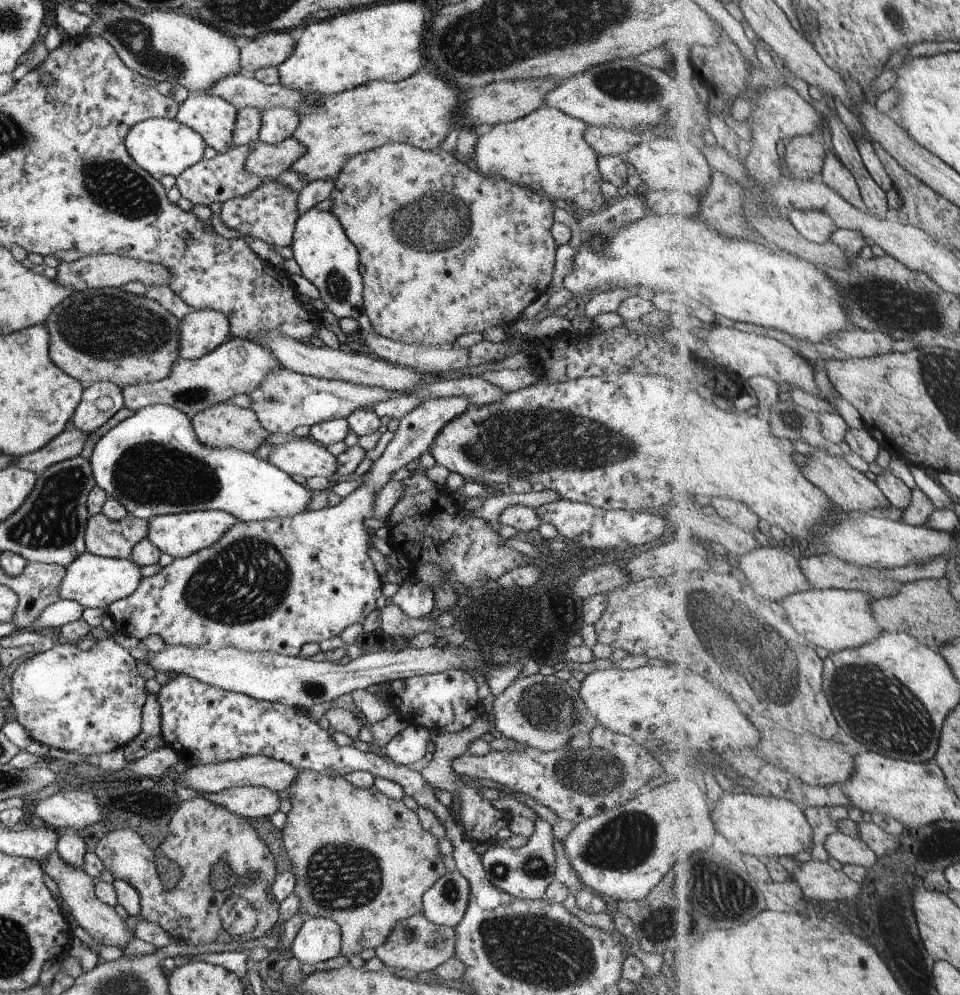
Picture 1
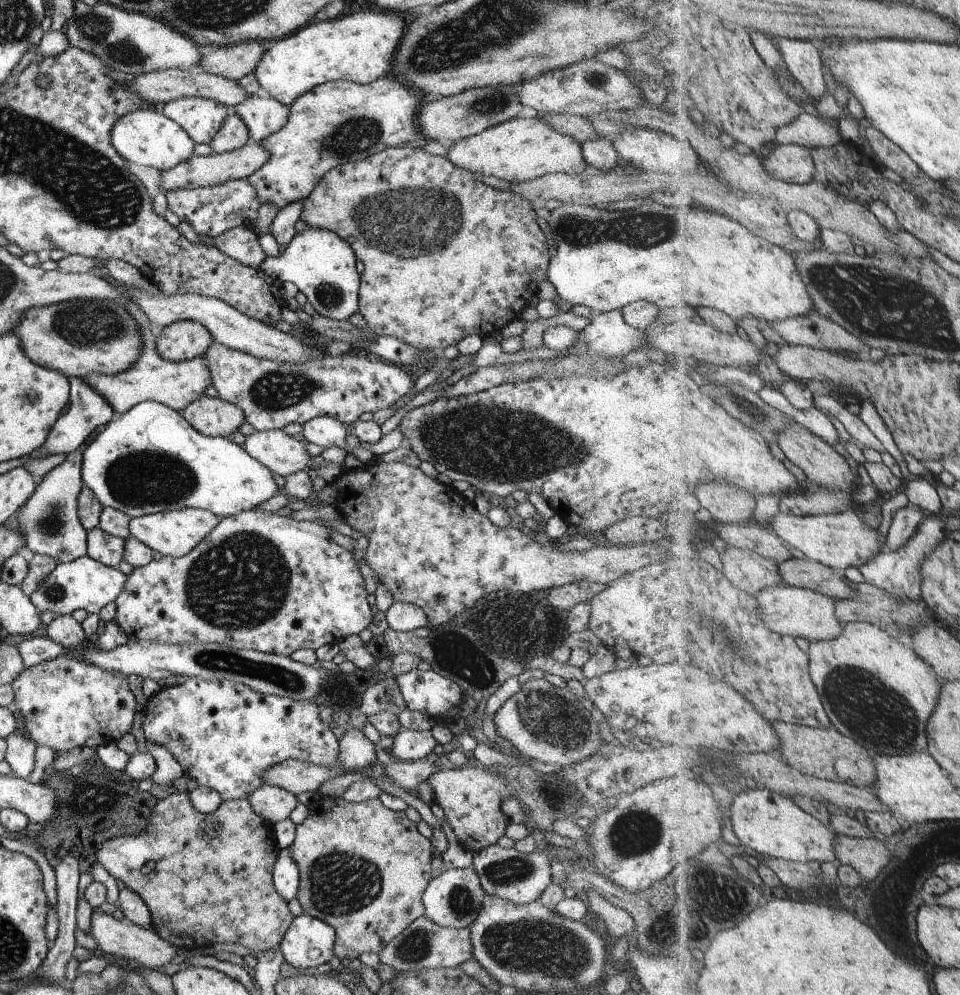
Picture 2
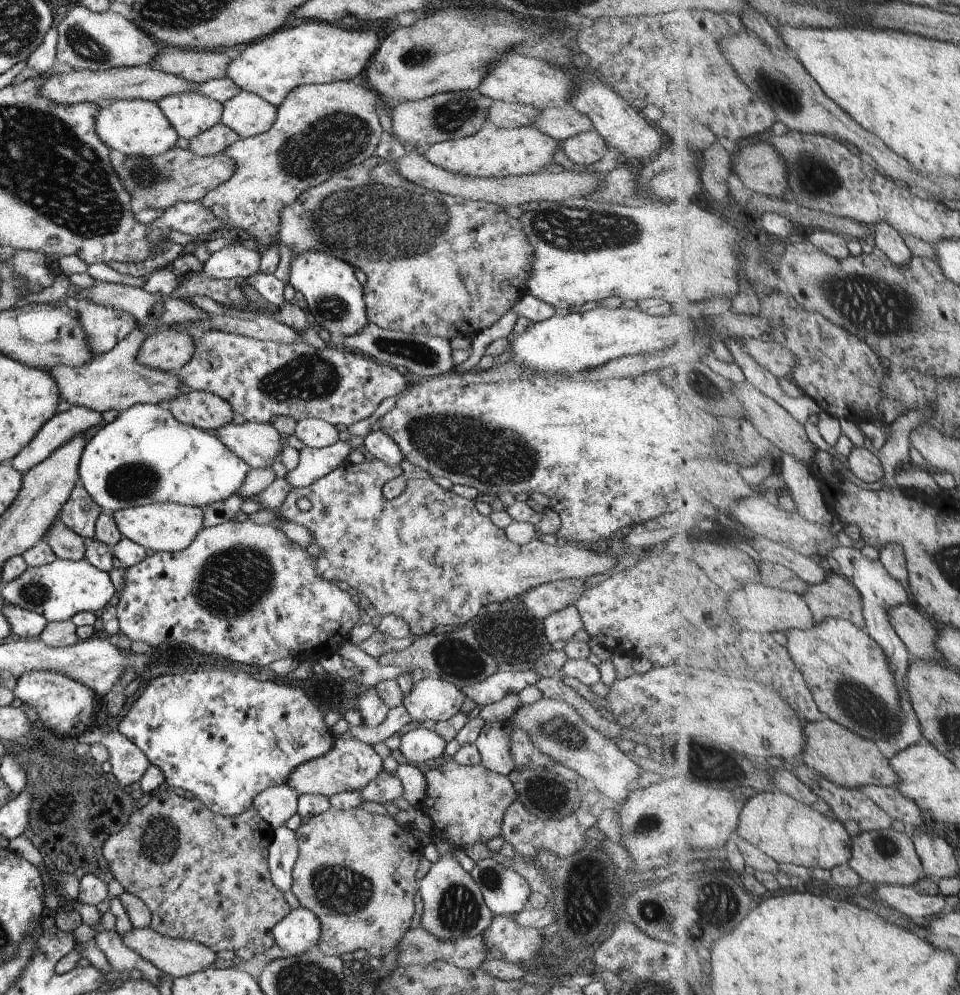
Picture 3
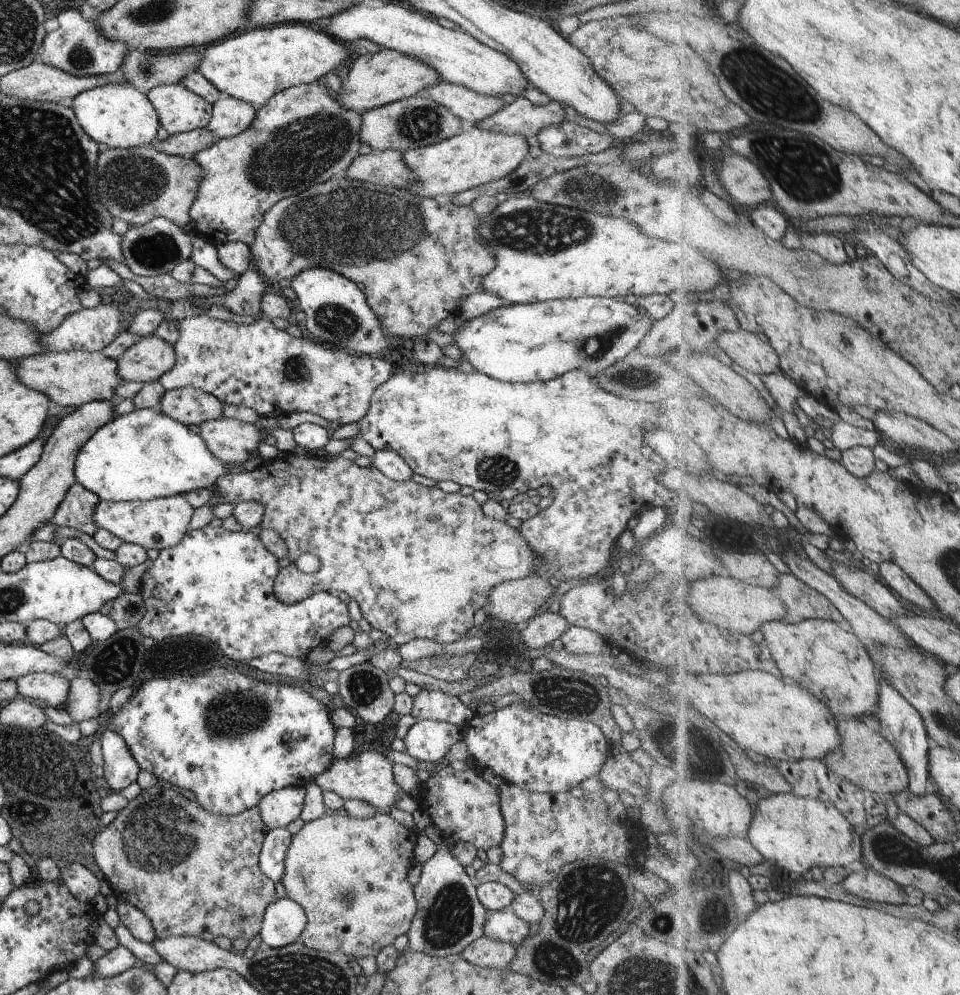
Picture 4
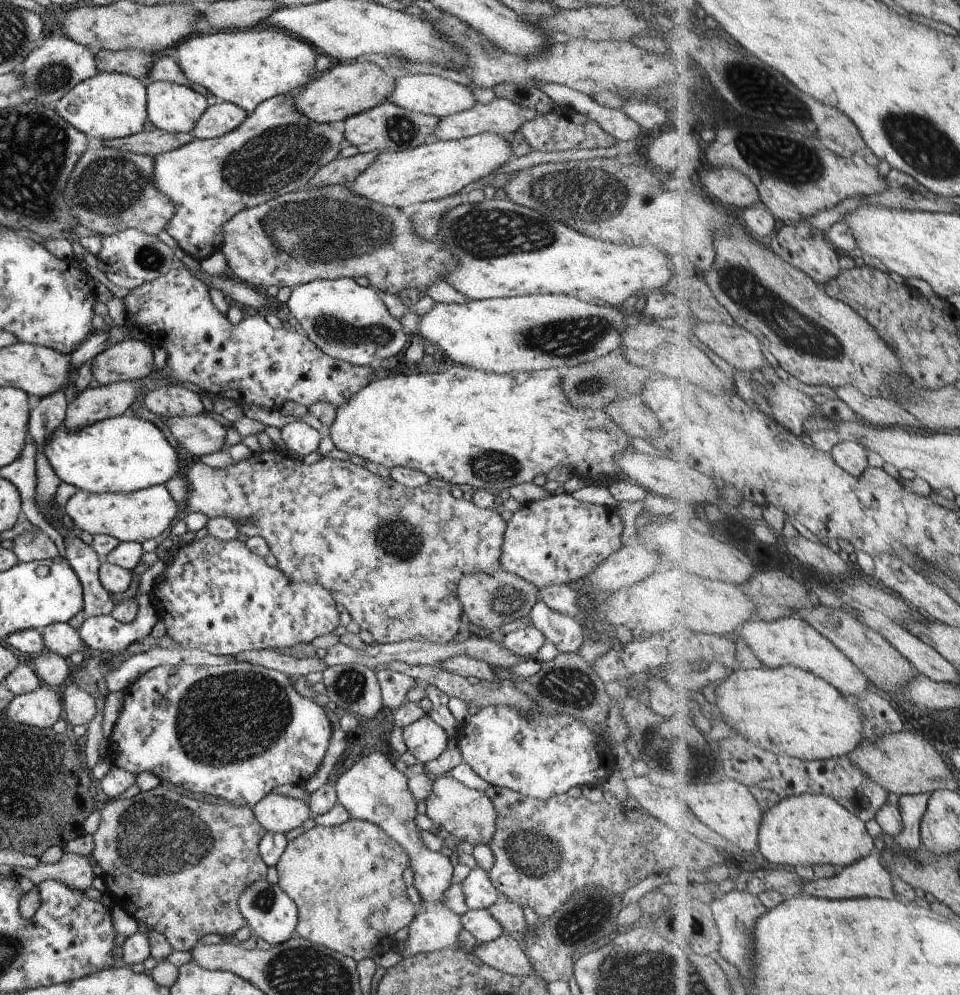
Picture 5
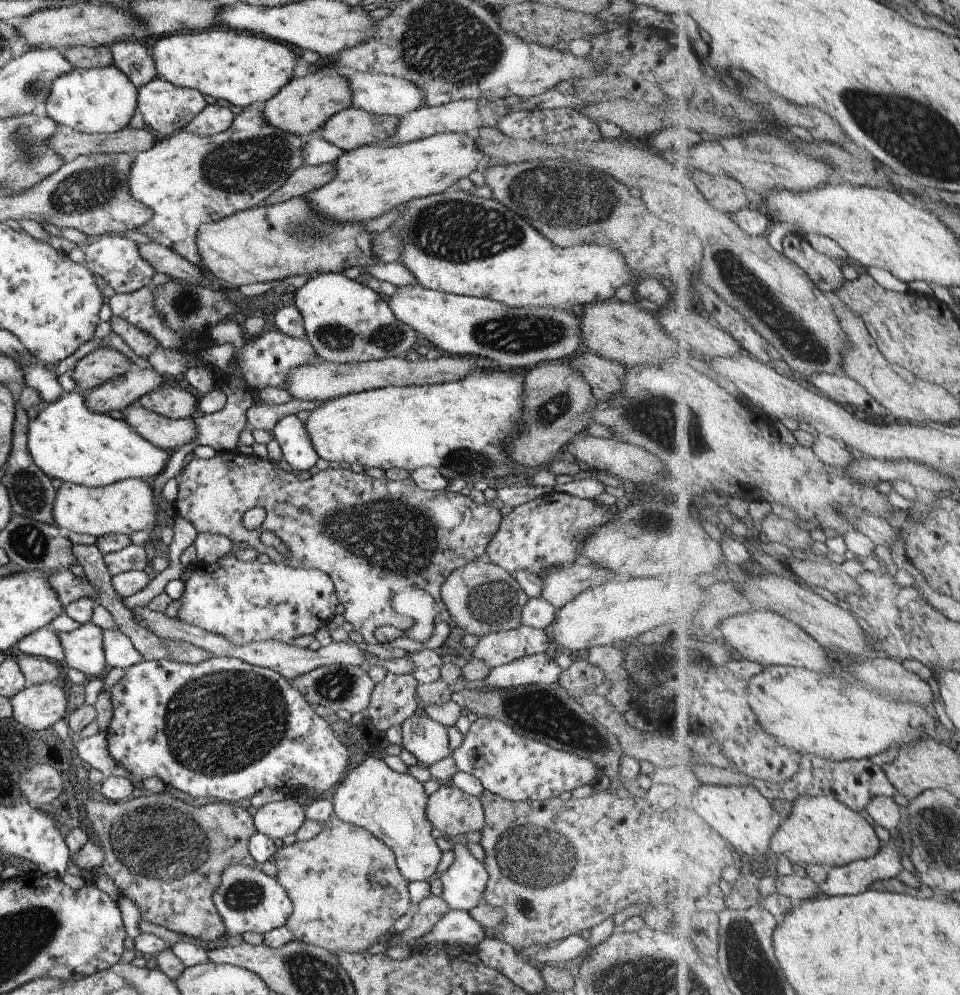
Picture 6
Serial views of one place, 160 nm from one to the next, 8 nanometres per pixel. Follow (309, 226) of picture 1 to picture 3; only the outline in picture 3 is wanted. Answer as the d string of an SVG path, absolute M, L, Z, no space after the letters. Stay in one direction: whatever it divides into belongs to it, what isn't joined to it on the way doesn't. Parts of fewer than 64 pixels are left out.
M305 251L290 258L289 280L286 282L288 289L292 289L295 295L302 294L305 300L305 310L313 316L317 329L326 334L341 334L349 336L359 332L368 325L365 316L365 305L362 297L362 286L353 275L353 267L347 261L335 258L332 254L321 251Z

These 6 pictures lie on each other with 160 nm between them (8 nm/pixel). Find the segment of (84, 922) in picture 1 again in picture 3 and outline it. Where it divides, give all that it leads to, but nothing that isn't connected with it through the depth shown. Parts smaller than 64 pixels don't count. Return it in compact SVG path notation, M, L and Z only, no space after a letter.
M149 926L143 928L131 927L126 933L120 934L123 946L132 950L139 957L150 962L157 970L164 974L169 974L172 978L182 977L189 973L203 970L205 967L213 964L215 953L206 946L195 941L184 941L181 939L172 939L154 930Z

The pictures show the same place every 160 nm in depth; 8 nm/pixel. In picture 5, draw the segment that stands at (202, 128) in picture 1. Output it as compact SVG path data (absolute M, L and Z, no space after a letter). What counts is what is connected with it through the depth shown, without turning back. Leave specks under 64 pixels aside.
M151 81L144 89L146 119L168 133L188 133L208 107L199 92L171 81Z

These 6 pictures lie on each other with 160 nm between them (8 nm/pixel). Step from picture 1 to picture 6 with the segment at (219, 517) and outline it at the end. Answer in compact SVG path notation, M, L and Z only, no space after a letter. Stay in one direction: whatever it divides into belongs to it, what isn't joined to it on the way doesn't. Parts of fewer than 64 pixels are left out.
M135 478L117 480L108 486L96 488L61 482L61 486L55 491L51 506L51 518L59 530L87 534L95 538L107 534L130 536L137 531L149 532L155 536L157 513L150 481Z

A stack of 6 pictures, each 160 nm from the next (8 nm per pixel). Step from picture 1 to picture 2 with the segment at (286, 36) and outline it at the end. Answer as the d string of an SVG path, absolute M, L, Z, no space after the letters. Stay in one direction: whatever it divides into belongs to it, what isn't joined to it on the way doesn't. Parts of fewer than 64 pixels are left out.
M245 41L224 47L204 48L199 65L205 72L238 81L254 70L267 44Z

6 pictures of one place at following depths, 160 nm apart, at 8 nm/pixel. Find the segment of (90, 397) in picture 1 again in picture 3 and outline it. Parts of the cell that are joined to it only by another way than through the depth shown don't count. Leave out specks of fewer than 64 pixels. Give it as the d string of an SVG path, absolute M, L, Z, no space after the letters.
M72 405L55 413L45 422L37 434L10 460L10 465L25 473L73 437L91 433L102 424L100 412Z

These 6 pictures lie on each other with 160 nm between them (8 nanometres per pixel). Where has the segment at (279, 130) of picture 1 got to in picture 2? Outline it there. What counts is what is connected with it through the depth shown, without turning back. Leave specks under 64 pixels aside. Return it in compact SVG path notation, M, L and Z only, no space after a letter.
M263 93L249 95L232 108L245 123L249 141L259 143L286 123L288 107Z

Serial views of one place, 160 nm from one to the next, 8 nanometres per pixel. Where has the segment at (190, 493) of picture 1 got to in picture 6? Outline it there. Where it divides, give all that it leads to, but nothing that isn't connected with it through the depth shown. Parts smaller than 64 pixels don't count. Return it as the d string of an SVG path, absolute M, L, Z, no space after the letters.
M75 390L55 403L41 405L37 415L27 420L25 446L35 466L49 479L90 488L108 486L125 478L151 481L164 470L169 459L165 450L145 442L127 422L89 410Z

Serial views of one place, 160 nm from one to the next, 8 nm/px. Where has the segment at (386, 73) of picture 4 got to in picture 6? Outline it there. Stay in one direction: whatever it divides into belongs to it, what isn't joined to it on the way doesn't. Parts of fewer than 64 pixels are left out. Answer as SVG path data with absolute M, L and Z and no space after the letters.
M320 67L301 78L292 77L281 90L277 90L277 94L273 94L265 102L261 116L269 126L281 132L300 136L321 129L321 126L327 122L327 118L350 107L351 88L345 80L344 71L340 71L337 67Z

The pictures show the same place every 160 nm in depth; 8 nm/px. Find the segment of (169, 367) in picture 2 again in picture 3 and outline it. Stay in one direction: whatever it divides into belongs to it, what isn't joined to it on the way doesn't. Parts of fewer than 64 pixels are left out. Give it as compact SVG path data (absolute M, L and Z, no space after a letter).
M131 329L125 338L111 350L92 356L87 365L80 367L66 367L57 365L47 371L57 383L59 397L70 405L103 412L117 410L121 412L135 403L153 403L166 406L176 396L179 396L180 380L175 373L143 366L136 361L137 351L141 343L149 336L145 329Z

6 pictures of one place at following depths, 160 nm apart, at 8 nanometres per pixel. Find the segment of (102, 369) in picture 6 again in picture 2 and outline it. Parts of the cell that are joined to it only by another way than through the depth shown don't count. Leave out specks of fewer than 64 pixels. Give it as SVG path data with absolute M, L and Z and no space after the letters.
M185 319L156 330L154 346L169 362L181 362L203 355L212 334L200 322Z

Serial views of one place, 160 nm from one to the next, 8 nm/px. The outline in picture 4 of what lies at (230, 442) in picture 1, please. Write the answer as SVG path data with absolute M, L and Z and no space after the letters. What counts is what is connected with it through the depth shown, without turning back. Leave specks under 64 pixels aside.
M184 387L163 392L160 412L186 428L194 428L205 420L222 418L221 403L201 390Z

